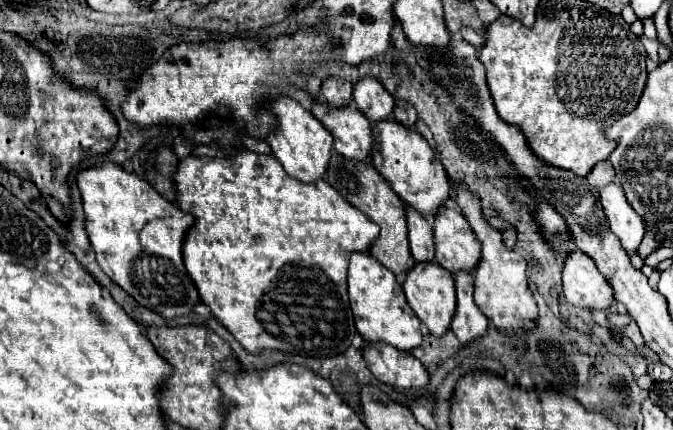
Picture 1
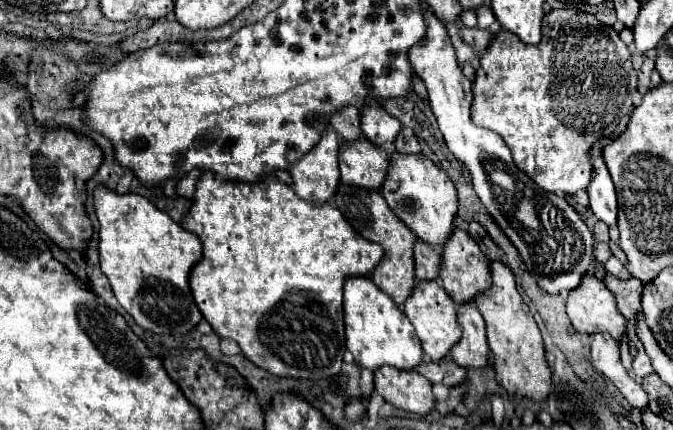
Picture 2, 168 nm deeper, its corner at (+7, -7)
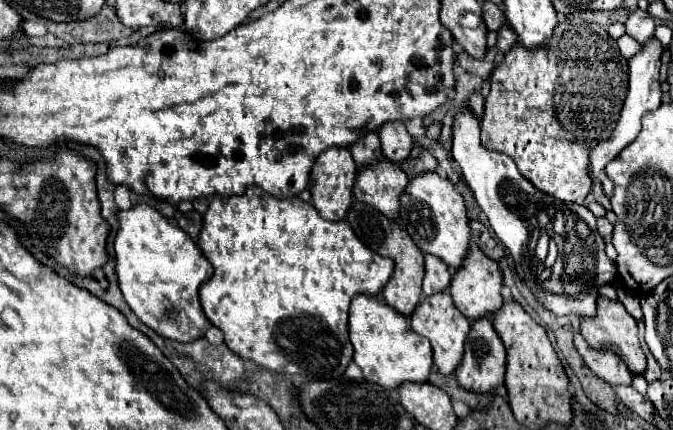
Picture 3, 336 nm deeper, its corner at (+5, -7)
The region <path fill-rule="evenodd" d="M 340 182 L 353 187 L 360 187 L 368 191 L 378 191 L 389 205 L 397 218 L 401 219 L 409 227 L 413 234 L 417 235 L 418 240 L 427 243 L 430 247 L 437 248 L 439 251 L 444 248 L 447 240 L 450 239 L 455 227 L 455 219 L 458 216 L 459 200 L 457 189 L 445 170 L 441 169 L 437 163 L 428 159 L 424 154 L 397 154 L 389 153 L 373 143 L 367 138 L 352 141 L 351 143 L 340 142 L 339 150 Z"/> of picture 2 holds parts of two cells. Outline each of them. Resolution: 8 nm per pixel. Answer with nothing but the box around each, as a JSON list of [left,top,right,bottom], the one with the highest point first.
[[339,138,390,191],[380,154,459,251]]

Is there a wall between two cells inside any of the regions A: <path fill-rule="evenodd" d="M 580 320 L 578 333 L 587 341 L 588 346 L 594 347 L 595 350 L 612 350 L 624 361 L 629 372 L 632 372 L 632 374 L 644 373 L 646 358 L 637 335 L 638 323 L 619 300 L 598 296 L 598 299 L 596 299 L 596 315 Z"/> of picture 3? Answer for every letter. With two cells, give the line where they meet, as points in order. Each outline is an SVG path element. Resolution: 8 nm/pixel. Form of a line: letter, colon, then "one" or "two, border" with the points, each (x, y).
A: one

